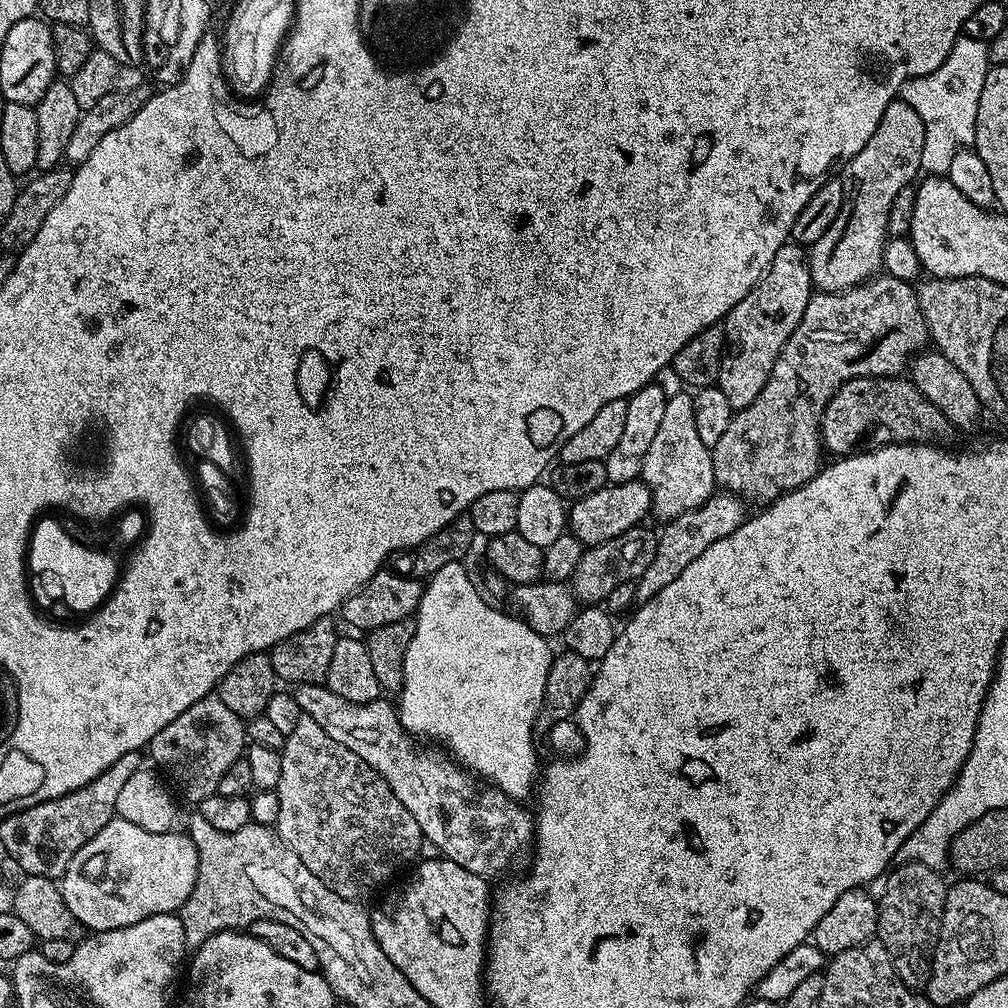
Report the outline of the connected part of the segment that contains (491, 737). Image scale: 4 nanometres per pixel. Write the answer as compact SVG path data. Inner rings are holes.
M463 563L442 566L442 570L427 577L414 617L414 638L406 648L398 713L409 736L433 736L441 740L456 755L452 755L456 764L477 777L487 778L510 799L524 802L531 792L533 795L538 780L532 736L544 701L544 687L554 652L548 649L549 641L523 619L491 608L477 581L475 584L464 573L464 567Z

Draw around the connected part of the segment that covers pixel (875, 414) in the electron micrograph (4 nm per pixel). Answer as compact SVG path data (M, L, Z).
M856 376L848 380L830 398L826 410L820 419L820 442L836 458L853 455L854 450L871 450L887 444L926 444L944 442L950 433L948 419L927 400L912 384L911 379L900 376Z

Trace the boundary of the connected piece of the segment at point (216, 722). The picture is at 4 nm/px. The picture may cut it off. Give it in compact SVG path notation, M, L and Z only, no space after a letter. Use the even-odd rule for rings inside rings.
M219 695L204 696L198 702L194 702L194 706L190 706L190 710L182 710L182 714L178 714L178 718L174 718L174 722L170 722L170 726L166 726L162 730L158 730L158 734L154 734L150 745L151 752L152 760L157 764L155 767L157 769L165 768L169 776L167 779L172 784L176 783L180 787L181 794L186 799L193 800L193 805L199 806L206 798L217 795L218 782L226 774L226 770L245 755L246 724L241 716L234 714L234 710L230 710L230 706L226 706L226 702L220 700Z

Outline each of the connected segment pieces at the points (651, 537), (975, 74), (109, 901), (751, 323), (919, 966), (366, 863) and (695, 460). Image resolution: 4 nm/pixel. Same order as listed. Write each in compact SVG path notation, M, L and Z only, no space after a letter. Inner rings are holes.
M648 526L631 528L626 530L626 534L622 534L618 538L610 538L610 542L602 542L585 547L582 554L582 562L578 562L578 570L574 570L570 581L570 587L577 601L581 605L603 605L610 598L610 594L617 586L622 586L622 582L635 582L640 579L642 574L646 574L646 566L650 566L650 562L654 562L654 554L656 553L656 537L655 531L651 532Z
M962 34L938 70L930 70L930 74L907 80L900 87L899 99L914 106L926 130L920 163L925 173L947 174L950 162L954 162L954 154L975 145L978 98L982 98L982 86L986 82L989 67L988 44Z
M119 818L102 826L102 830L98 830L98 834L94 834L94 838L90 838L78 854L74 854L70 866L66 866L66 874L58 881L62 898L66 906L70 906L70 914L74 914L85 929L98 933L134 926L134 922L142 922L158 914L179 913L186 898L190 898L198 878L198 850L188 835L178 831L150 833L131 821Z
M789 242L780 247L778 254L774 254L764 277L748 291L746 298L728 311L722 321L724 357L716 384L722 394L726 394L733 410L750 406L750 402L758 398L790 334L794 334L798 322L802 322L802 314L806 314L806 306L813 295L814 285L805 249Z
M917 863L902 864L887 873L884 893L878 896L878 939L892 956L902 982L913 990L923 989L932 969L932 950L940 933L946 891L946 883L940 876L943 875L934 868Z
M301 714L298 718L298 726L296 729L294 729L289 736L284 737L284 747L279 749L279 753L280 761L282 762L282 778L278 778L278 786L274 790L278 798L278 818L276 819L274 827L282 840L290 846L290 850L294 851L294 854L301 859L302 864L306 866L328 890L332 890L334 894L337 894L340 898L354 901L363 900L362 898L382 887L398 869L410 861L410 863L413 863L417 859L416 853L419 852L421 846L424 846L424 839L421 834L421 827L415 822L413 815L410 814L402 802L394 796L394 791L374 769L368 766L362 758L358 758L357 754L354 754L353 751L348 750L339 742L334 742L334 739L330 738L330 736L318 726L318 723L314 722L314 719Z
M688 390L680 391L684 392L675 393L673 391L671 395L669 395L668 401L666 402L666 411L664 411L664 415L662 417L662 422L660 423L660 427L656 432L654 442L651 444L650 450L646 450L646 462L642 462L642 470L640 471L644 485L647 486L647 488L650 490L650 494L652 495L652 512L655 513L655 515L660 515L662 518L661 521L664 522L678 518L680 514L686 514L688 510L694 510L698 506L702 506L702 502L706 502L708 499L710 499L718 488L716 479L714 478L714 466L712 465L711 451L704 445L702 438L698 438L698 426L694 422L694 402L692 401L693 393Z

